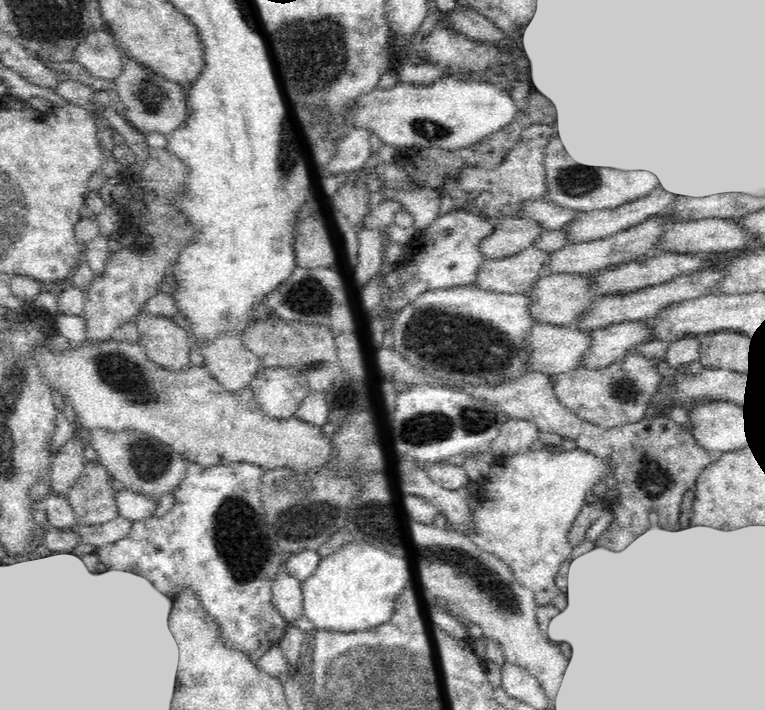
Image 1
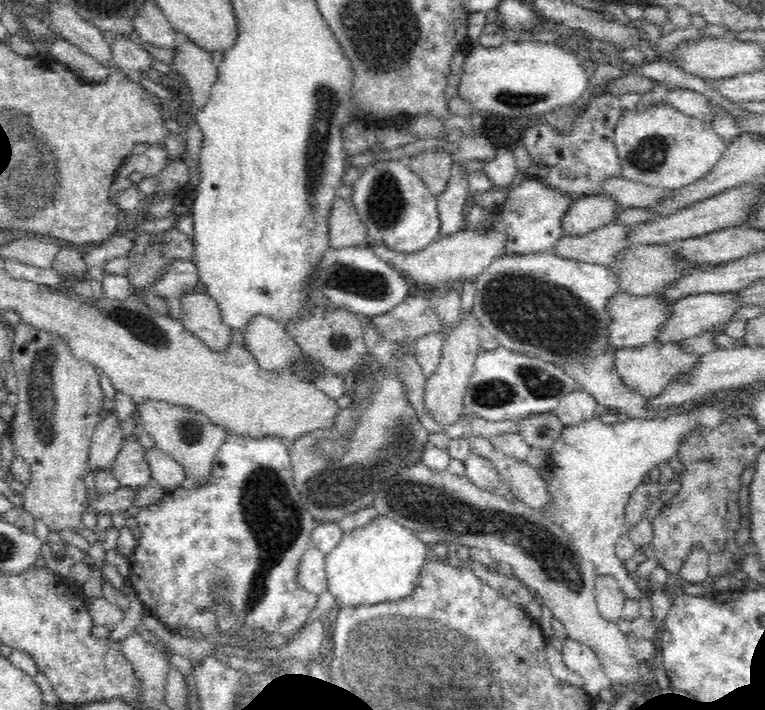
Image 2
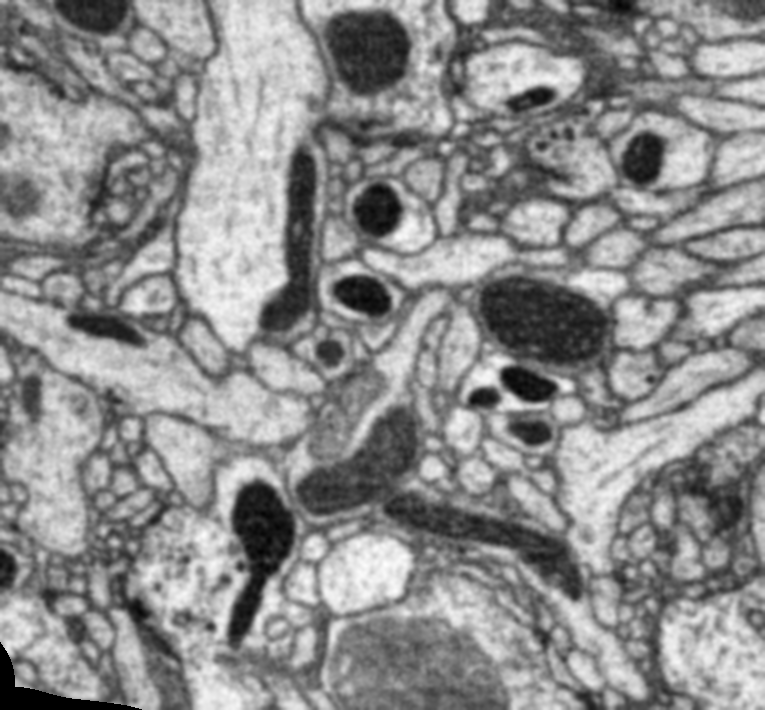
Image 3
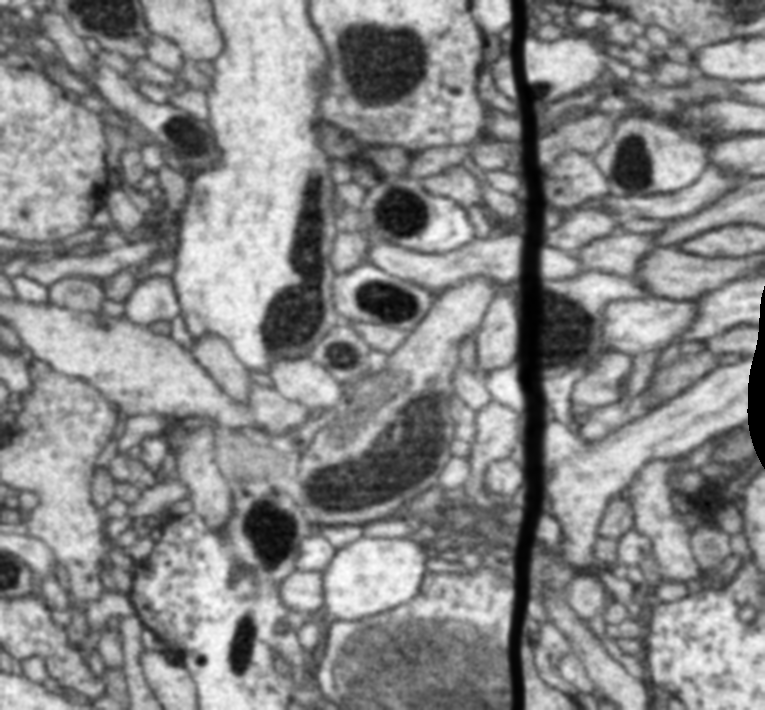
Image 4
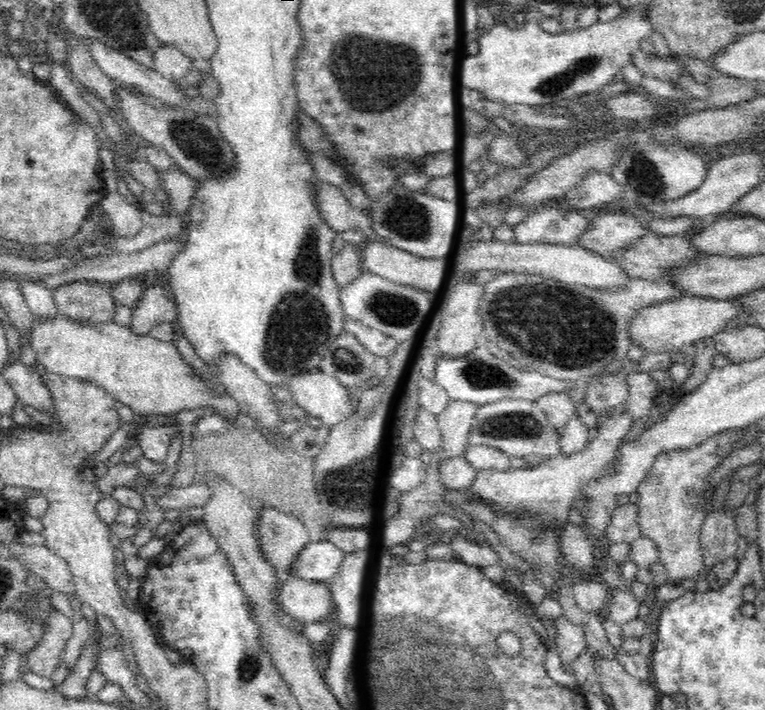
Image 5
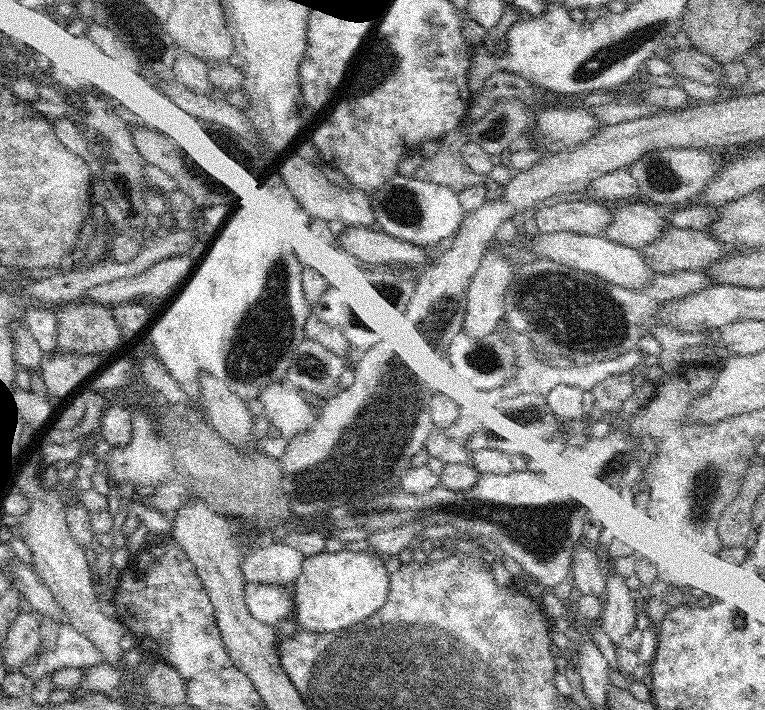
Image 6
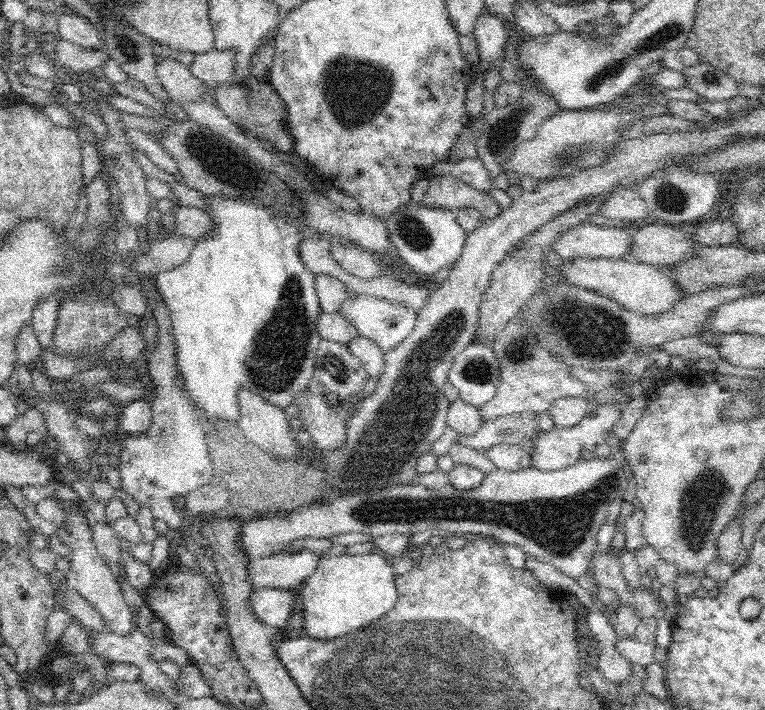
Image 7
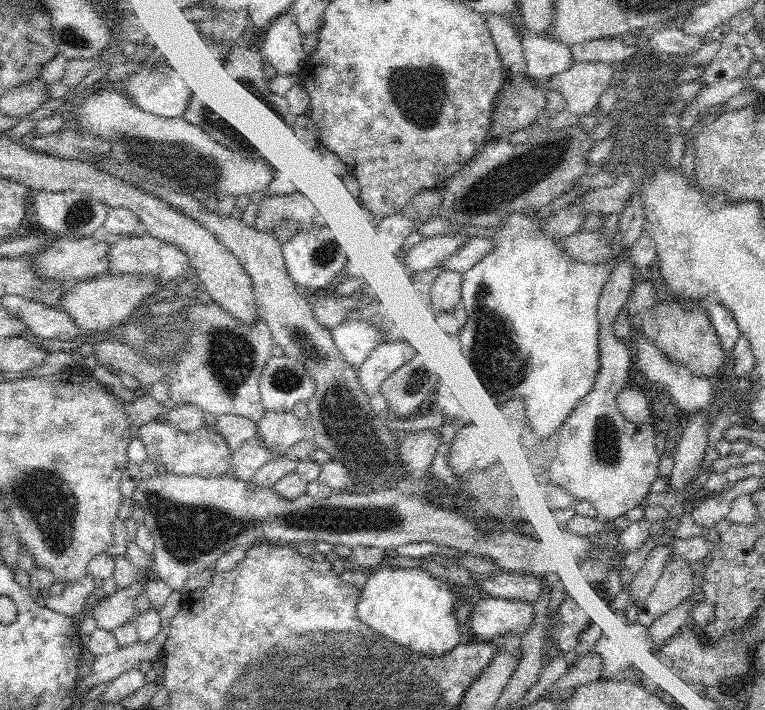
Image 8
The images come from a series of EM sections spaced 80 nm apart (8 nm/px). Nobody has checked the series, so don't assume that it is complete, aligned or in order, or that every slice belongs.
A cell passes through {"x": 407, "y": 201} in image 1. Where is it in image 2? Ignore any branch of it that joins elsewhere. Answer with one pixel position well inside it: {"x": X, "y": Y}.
{"x": 502, "y": 169}

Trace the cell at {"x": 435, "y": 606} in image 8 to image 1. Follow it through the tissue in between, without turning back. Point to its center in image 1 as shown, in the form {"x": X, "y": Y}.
{"x": 355, "y": 589}

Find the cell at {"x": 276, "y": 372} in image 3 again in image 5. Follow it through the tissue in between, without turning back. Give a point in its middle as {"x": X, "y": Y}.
{"x": 324, "y": 398}

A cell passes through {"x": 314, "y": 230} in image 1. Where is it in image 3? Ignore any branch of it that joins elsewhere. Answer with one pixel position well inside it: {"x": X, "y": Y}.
{"x": 340, "y": 241}

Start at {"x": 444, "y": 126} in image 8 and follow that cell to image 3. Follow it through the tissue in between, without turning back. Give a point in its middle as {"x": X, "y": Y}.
{"x": 375, "y": 0}

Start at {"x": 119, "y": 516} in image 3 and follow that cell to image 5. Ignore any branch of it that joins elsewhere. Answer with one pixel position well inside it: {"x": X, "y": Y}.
{"x": 194, "y": 496}

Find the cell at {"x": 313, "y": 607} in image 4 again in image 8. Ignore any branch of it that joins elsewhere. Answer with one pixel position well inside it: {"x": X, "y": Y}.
{"x": 493, "y": 616}

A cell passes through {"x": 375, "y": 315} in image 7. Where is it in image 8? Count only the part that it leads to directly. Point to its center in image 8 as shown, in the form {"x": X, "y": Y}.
{"x": 354, "y": 339}

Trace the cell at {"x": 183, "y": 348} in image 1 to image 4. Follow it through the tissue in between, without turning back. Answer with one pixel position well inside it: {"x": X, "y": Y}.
{"x": 213, "y": 353}

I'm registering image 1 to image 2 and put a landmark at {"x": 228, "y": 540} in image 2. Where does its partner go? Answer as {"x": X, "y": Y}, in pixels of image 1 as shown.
{"x": 195, "y": 574}

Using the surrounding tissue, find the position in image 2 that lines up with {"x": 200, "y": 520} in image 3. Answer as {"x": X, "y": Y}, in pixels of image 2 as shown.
{"x": 206, "y": 511}

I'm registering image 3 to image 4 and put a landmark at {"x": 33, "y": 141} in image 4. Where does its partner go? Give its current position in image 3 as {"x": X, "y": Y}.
{"x": 27, "y": 141}

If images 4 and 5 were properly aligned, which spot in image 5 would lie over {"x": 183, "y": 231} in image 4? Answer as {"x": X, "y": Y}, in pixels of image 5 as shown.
{"x": 184, "y": 232}

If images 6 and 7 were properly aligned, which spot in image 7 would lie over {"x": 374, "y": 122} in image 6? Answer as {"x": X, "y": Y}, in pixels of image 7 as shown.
{"x": 380, "y": 141}

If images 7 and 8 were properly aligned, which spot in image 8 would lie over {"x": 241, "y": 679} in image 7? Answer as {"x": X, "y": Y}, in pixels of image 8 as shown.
{"x": 516, "y": 684}

